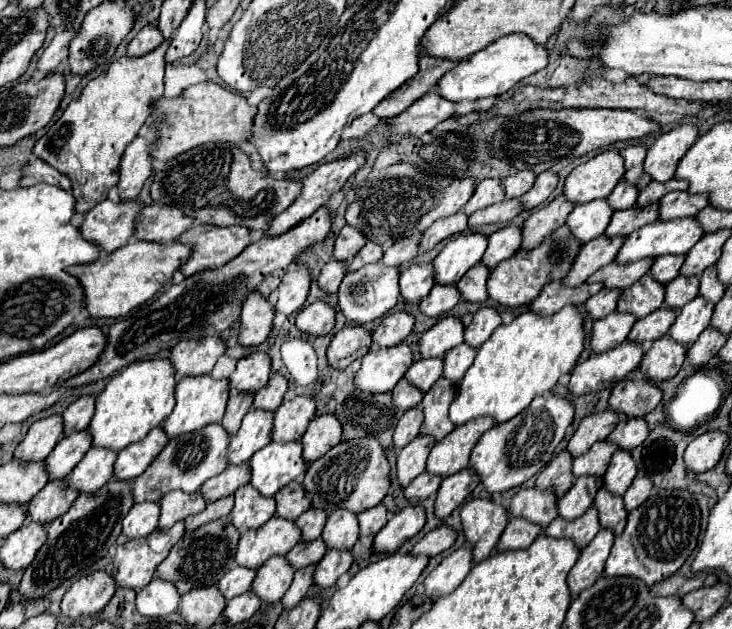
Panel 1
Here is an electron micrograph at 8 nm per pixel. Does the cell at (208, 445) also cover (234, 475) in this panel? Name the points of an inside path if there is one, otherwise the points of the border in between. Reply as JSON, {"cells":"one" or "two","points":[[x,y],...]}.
{"cells":"two","points":[[199,491],[206,481],[209,481],[213,476],[221,474],[228,464]]}

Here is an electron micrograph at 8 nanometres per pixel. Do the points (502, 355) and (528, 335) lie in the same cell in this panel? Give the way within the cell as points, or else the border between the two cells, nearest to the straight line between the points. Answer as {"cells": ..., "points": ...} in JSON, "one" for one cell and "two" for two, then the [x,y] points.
{"cells":"one","points":[[514,345]]}

